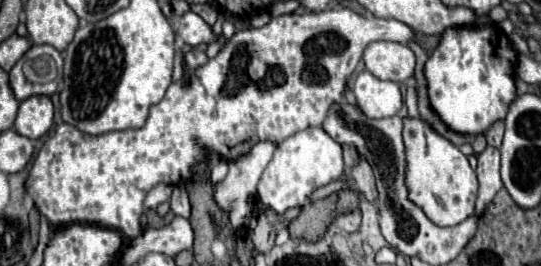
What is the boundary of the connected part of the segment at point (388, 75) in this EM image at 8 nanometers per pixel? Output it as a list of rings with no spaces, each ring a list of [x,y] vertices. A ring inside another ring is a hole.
[[[375,41],[371,43],[365,53],[363,61],[367,71],[371,71],[377,79],[403,83],[413,75],[415,69],[415,55],[407,45],[393,43],[393,41]]]

